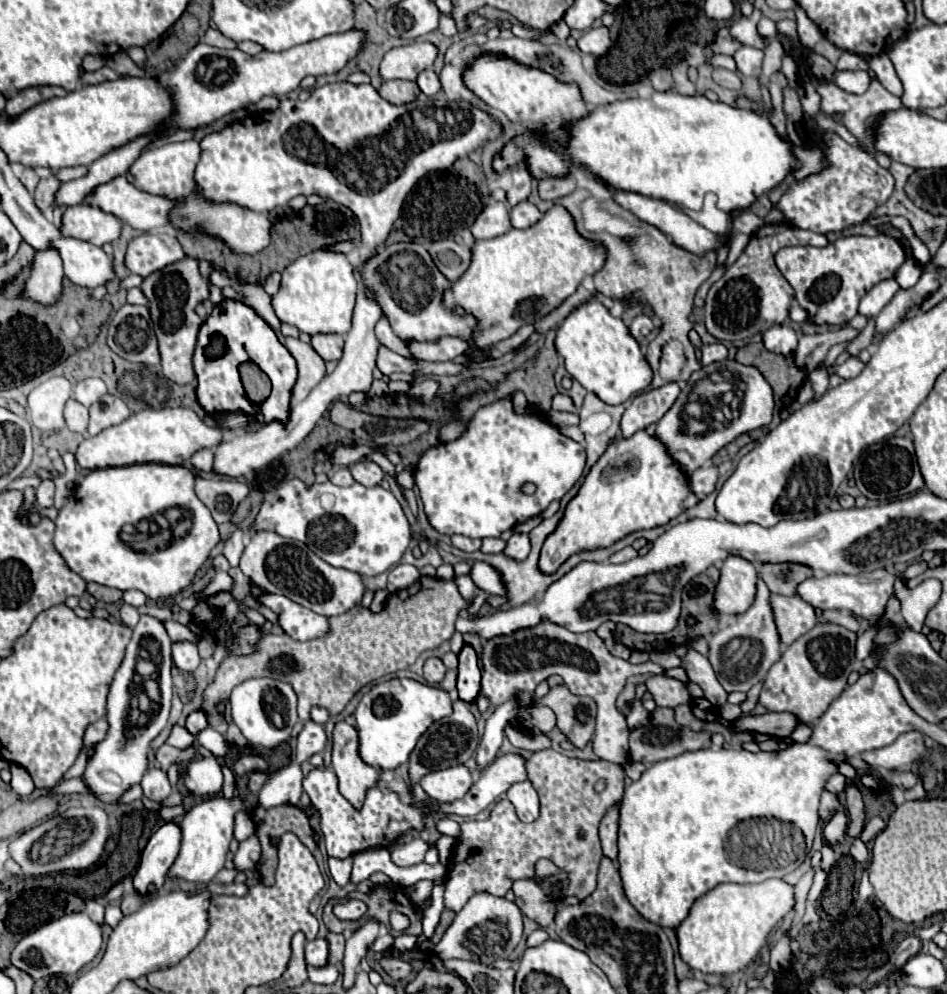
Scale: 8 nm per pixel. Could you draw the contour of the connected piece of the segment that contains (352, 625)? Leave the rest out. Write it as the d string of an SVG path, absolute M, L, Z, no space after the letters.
M419 577L411 587L391 593L379 613L373 613L369 607L357 603L347 613L329 617L329 633L323 637L297 641L287 633L267 633L263 643L259 643L259 651L255 651L251 659L223 659L213 683L209 683L203 691L203 703L199 709L207 715L209 727L225 733L227 721L225 715L217 711L217 705L229 701L235 685L247 679L273 677L293 687L299 701L297 711L303 721L309 719L313 705L325 707L331 715L337 715L369 681L381 679L387 673L409 669L421 653L433 651L443 641L449 641L455 633L455 619L459 611L468 606L469 602L463 601L457 589L455 577L447 581L439 577Z

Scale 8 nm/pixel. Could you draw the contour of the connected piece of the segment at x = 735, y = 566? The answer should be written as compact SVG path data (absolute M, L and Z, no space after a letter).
M729 555L721 567L719 591L715 593L715 611L737 615L739 611L747 611L755 597L757 569L747 559Z

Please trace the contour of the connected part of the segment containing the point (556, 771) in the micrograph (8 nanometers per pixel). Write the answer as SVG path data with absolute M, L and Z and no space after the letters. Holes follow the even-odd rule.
M553 749L537 751L533 757L525 761L527 777L537 789L541 797L541 817L533 825L505 825L505 819L487 819L487 821L467 821L461 825L461 837L457 839L457 849L449 861L449 875L447 875L447 889L445 889L445 907L459 911L467 899L479 891L487 891L491 895L503 897L515 879L533 877L535 863L541 857L549 857L557 867L567 869L571 875L571 883L565 889L567 895L577 895L579 899L589 897L597 887L597 871L603 859L601 841L597 835L597 827L605 813L617 805L623 797L625 787L625 771L621 765L616 765L603 760L585 761L577 758L565 757ZM599 779L607 781L605 791L599 795L595 793L595 783Z

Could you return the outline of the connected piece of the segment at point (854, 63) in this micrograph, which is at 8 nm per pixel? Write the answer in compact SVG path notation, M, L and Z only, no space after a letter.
M843 53L843 57L837 61L837 69L869 69L869 63L865 57L857 53Z

